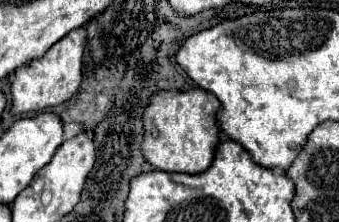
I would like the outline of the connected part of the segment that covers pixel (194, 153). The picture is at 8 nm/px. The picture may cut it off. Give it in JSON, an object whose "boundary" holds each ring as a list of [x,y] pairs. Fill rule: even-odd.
{"boundary":[[[203,89],[193,91],[161,91],[145,109],[145,159],[159,171],[171,173],[203,173],[213,165],[215,149],[219,145],[217,113],[221,101]]]}

